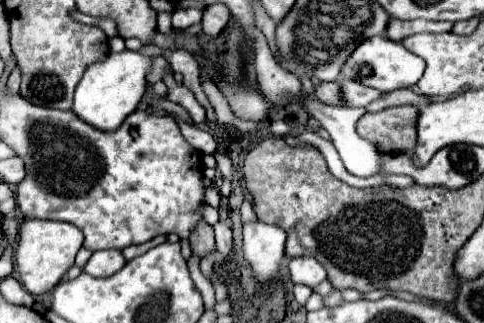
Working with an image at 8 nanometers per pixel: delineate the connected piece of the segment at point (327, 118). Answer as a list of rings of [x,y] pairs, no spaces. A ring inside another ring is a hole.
[[[304,98],[304,106],[310,110],[310,114],[328,130],[332,144],[336,146],[346,170],[360,178],[370,178],[382,170],[382,152],[368,140],[360,138],[356,132],[356,122],[360,116],[364,116],[366,108],[350,108],[350,106],[328,106],[318,102],[316,98]]]

